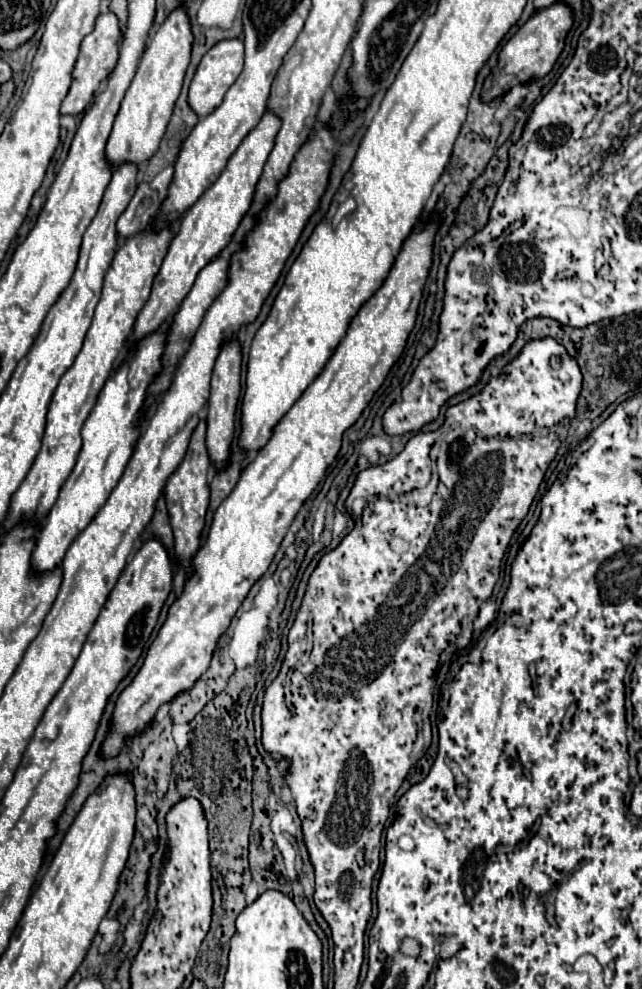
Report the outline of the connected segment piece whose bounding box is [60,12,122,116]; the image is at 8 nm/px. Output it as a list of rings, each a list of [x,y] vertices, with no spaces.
[[[112,12],[100,14],[96,18],[94,30],[80,44],[80,54],[78,54],[78,60],[76,60],[74,70],[72,70],[72,86],[68,90],[68,96],[62,102],[60,114],[76,116],[76,114],[80,114],[80,112],[86,110],[86,106],[92,102],[92,98],[98,92],[98,88],[106,82],[106,78],[116,68],[120,40],[122,40],[122,34],[120,34],[120,26],[118,26],[118,18]]]

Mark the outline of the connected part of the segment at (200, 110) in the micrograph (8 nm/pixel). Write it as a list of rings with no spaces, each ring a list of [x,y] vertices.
[[[222,40],[218,44],[214,44],[200,60],[196,74],[192,78],[190,90],[188,90],[188,104],[190,108],[200,116],[208,116],[214,108],[220,106],[220,102],[224,100],[226,90],[230,88],[230,84],[234,84],[234,80],[238,78],[238,72],[242,72],[242,42],[240,40]]]

